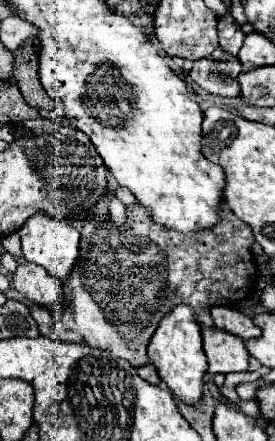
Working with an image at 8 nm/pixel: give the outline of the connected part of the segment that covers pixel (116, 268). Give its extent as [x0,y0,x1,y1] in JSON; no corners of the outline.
[59,205,255,367]

